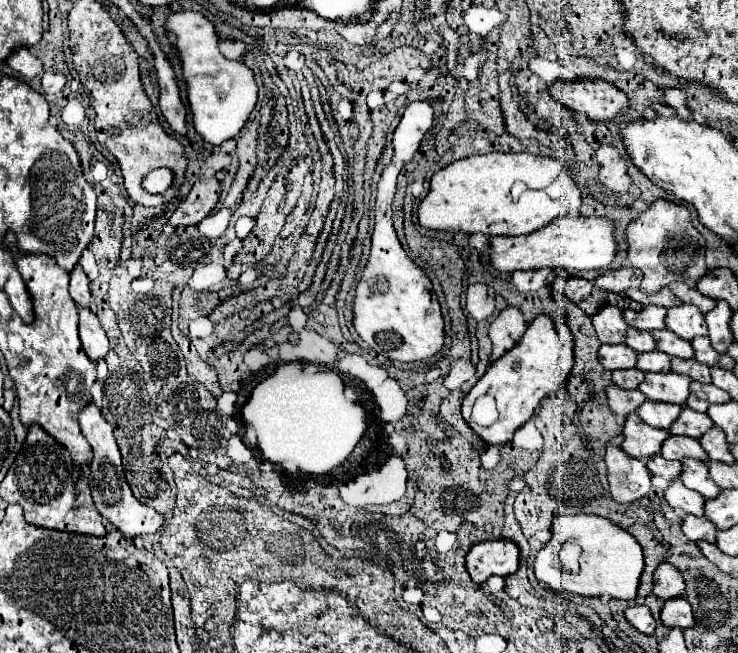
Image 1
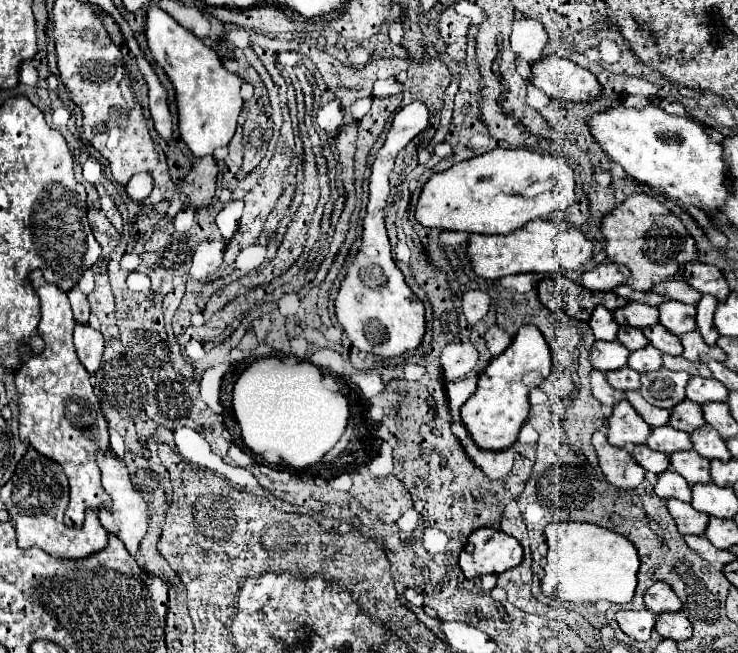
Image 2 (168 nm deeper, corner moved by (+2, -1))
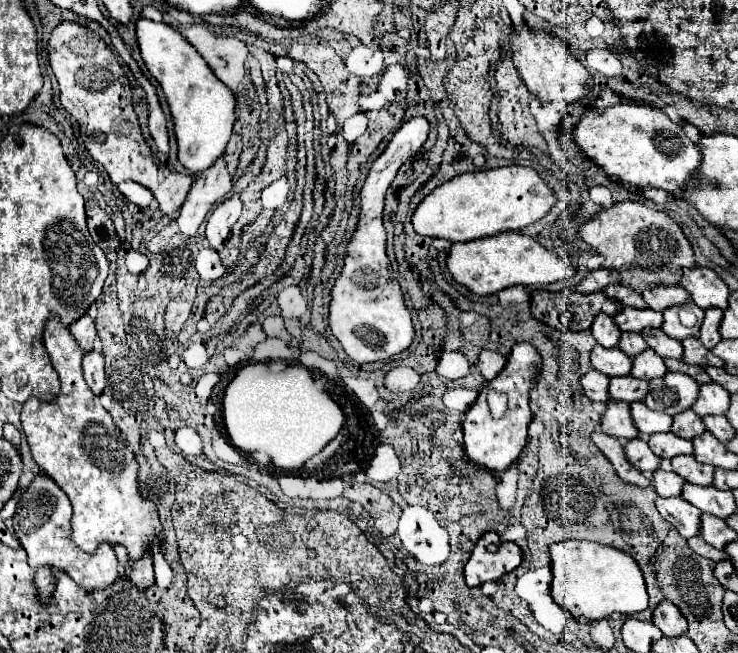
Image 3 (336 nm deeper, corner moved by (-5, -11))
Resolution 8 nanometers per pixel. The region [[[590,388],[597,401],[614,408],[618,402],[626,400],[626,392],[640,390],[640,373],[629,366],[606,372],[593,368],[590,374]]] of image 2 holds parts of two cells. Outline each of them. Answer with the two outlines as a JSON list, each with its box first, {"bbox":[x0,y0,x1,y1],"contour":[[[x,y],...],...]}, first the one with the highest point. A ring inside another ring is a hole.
[{"bbox":[604,366,641,391],"contour":[[[629,366],[614,369],[614,371],[606,371],[604,374],[606,381],[608,381],[614,389],[619,391],[637,391],[641,388],[640,373],[631,369]]]},{"bbox":[590,368,626,408],"contour":[[[593,368],[590,374],[590,388],[593,397],[602,405],[614,408],[618,402],[626,400],[626,392],[614,389],[612,385],[606,381],[604,372]]]}]

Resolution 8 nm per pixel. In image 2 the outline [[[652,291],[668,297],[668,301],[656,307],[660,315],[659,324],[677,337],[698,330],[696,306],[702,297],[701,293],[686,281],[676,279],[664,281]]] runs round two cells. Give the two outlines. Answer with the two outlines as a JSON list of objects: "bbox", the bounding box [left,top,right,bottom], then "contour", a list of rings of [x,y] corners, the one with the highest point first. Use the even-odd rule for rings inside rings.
[{"bbox":[652,279,702,306],"contour":[[[676,279],[664,281],[664,283],[656,285],[652,291],[668,297],[668,300],[680,301],[681,303],[694,306],[697,306],[697,302],[702,297],[701,293],[695,291],[686,281]]]},{"bbox":[656,300,698,337],"contour":[[[668,300],[656,307],[659,310],[659,324],[670,333],[681,337],[685,333],[698,330],[696,306]]]}]

